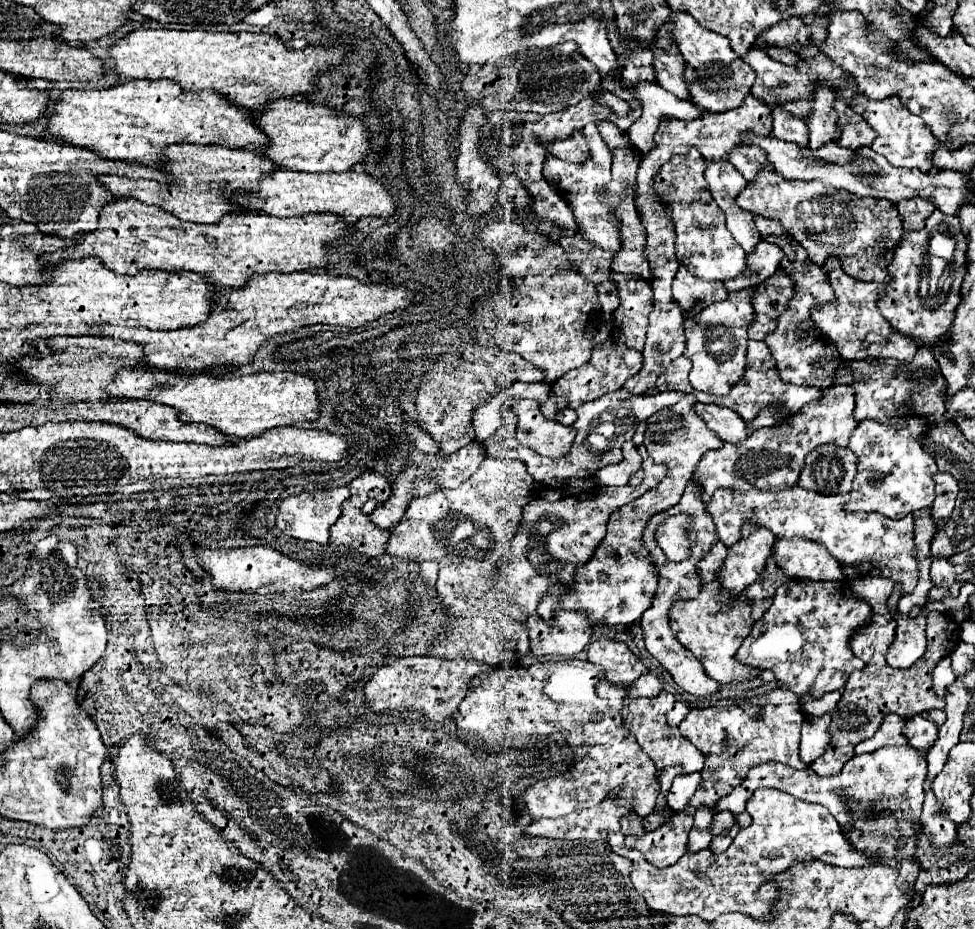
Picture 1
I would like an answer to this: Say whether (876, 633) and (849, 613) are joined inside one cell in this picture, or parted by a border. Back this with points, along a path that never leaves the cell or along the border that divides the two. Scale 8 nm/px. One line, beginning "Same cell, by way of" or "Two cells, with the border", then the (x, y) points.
Two cells, with the border (851, 649), (851, 638), (854, 637), (856, 631), (873, 623), (873, 609), (871, 605), (867, 604), (861, 597), (858, 597), (852, 591), (851, 586)

